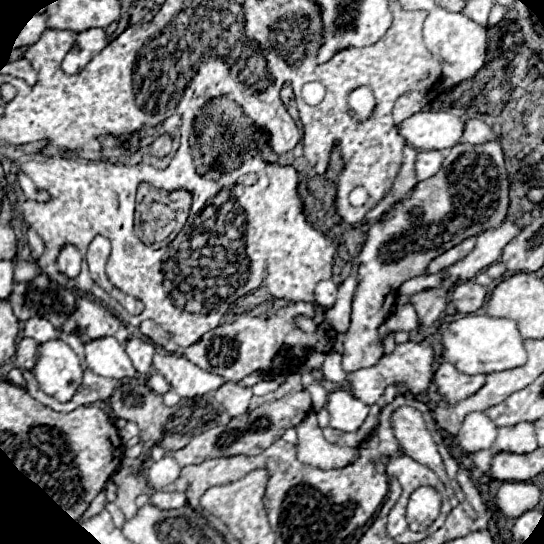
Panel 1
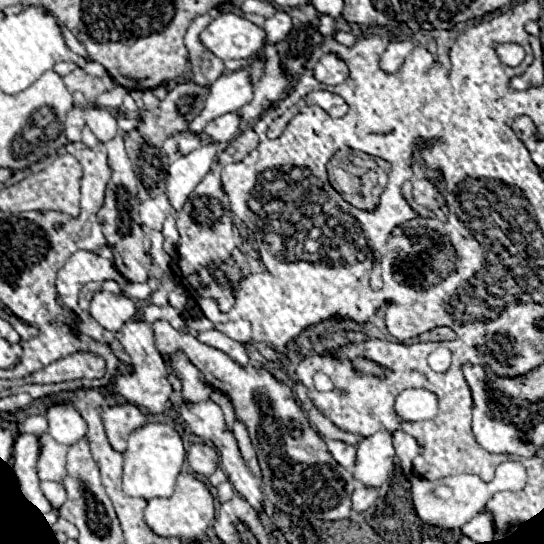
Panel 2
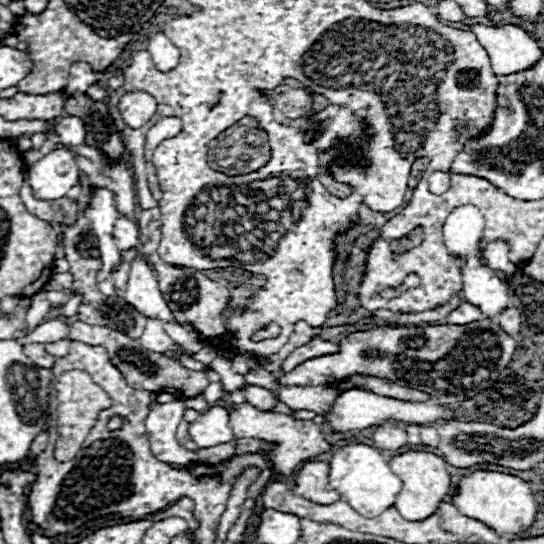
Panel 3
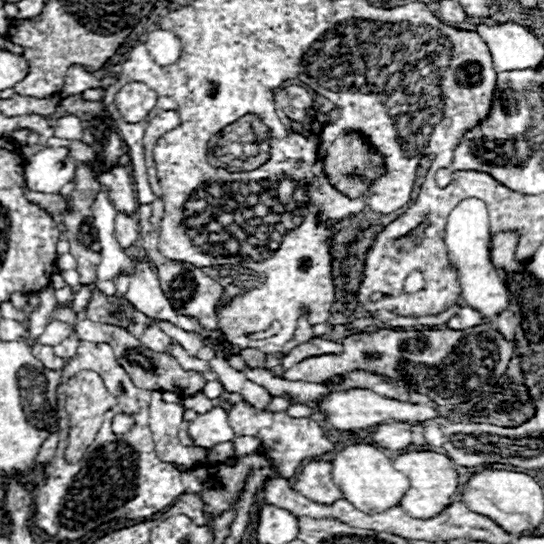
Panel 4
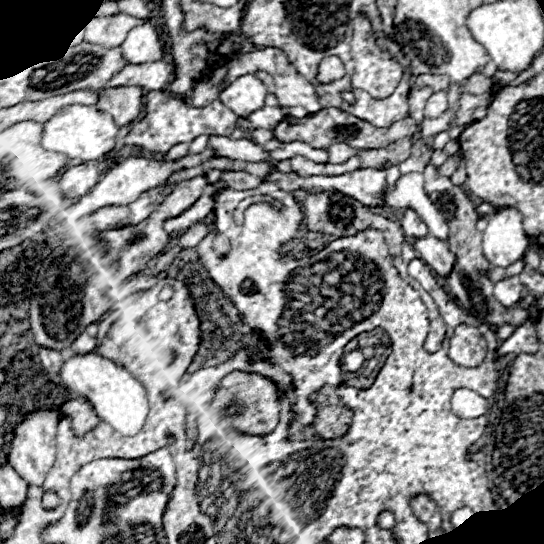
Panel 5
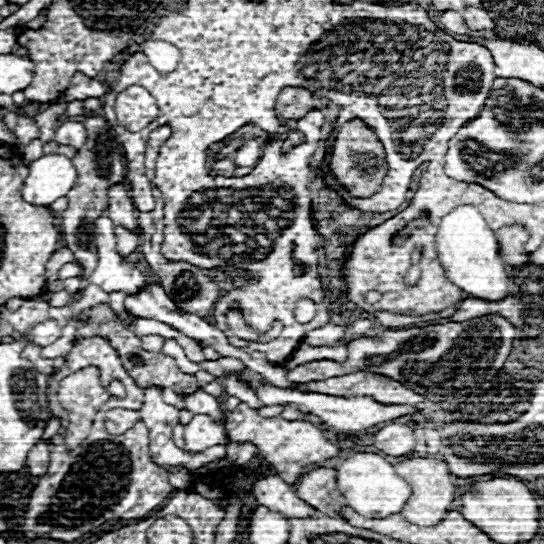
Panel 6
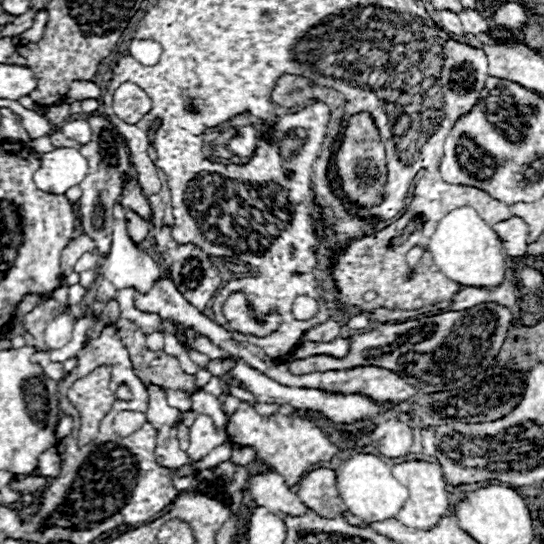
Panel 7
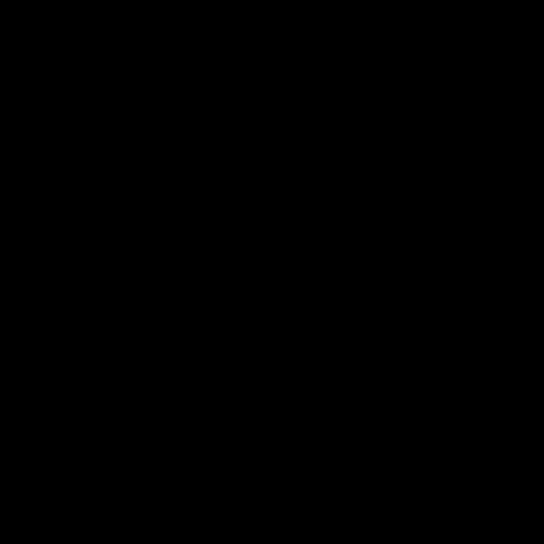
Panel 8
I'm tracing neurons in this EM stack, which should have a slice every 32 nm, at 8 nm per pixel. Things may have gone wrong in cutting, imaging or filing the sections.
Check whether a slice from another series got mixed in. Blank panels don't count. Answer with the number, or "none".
none

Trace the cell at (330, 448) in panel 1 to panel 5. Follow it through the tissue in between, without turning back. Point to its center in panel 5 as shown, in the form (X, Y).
(292, 88)

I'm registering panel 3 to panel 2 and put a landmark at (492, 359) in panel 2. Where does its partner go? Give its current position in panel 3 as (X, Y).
(468, 139)

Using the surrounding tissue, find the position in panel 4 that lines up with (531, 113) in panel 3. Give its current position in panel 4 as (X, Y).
(533, 107)

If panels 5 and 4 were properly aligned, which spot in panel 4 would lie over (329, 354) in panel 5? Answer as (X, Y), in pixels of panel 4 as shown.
(270, 170)

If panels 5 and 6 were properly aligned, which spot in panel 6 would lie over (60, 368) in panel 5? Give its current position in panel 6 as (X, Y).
(505, 301)

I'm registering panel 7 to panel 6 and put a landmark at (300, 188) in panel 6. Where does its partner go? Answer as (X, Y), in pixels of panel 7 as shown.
(300, 193)

